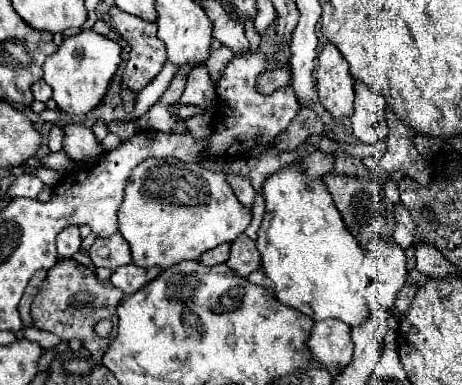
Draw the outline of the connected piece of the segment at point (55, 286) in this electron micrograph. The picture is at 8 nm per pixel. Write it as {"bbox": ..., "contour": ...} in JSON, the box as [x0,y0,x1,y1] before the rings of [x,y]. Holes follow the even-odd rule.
{"bbox":[30,259,124,361],"contour":[[[62,259],[56,263],[56,267],[48,269],[48,275],[46,275],[40,291],[38,291],[36,299],[32,301],[30,315],[38,329],[52,331],[64,341],[70,341],[70,339],[84,341],[84,347],[92,353],[92,357],[96,361],[100,361],[110,339],[100,339],[96,335],[94,327],[100,319],[108,319],[108,321],[112,321],[112,325],[116,329],[116,323],[118,323],[116,307],[122,301],[122,297],[124,297],[124,293],[118,291],[114,285],[110,285],[110,281],[96,283],[96,275],[90,267],[86,269],[84,265],[76,263],[74,259]],[[78,293],[80,293],[80,299],[78,299]]]}

